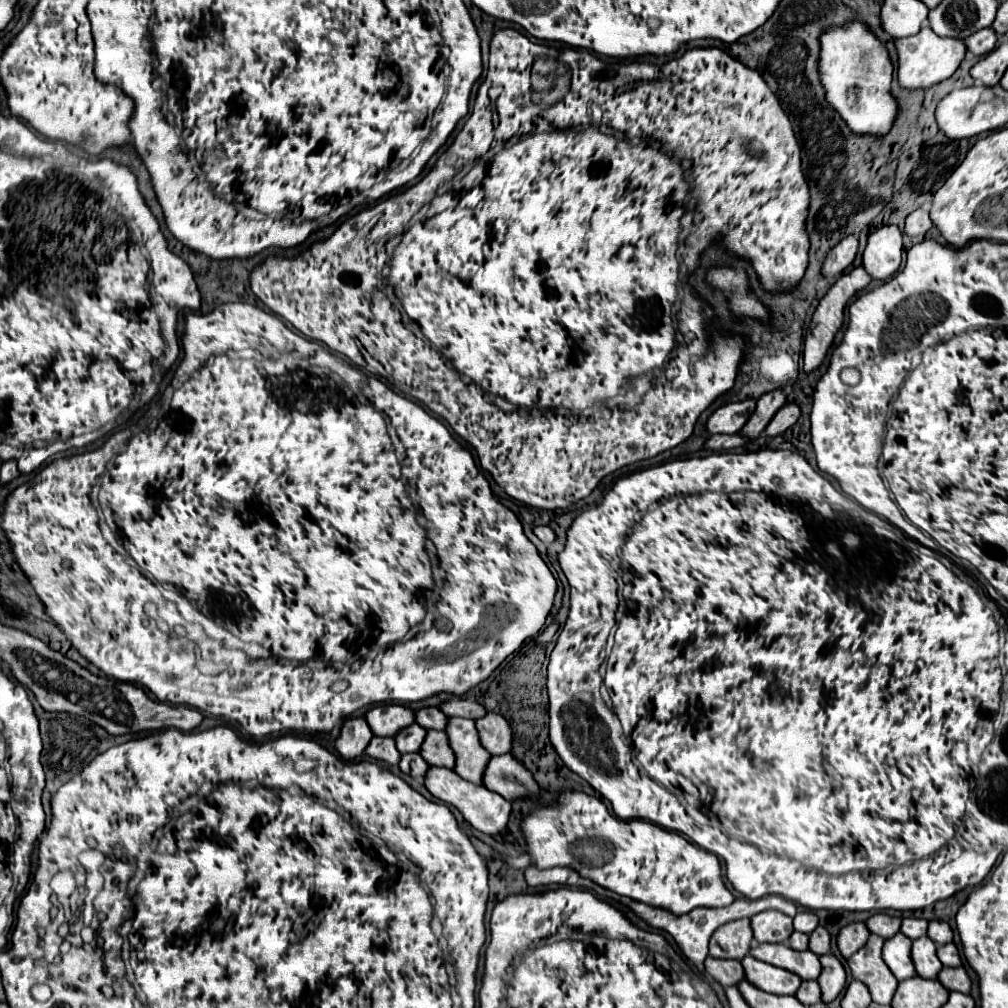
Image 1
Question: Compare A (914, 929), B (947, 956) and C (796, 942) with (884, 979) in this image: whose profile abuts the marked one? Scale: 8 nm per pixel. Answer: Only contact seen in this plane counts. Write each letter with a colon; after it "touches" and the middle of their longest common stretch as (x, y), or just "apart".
A: apart
B: apart
C: apart

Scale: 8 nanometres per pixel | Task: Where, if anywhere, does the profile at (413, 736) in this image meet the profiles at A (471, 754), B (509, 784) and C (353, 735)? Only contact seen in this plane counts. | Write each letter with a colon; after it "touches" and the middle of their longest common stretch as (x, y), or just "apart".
A: apart
B: apart
C: apart

